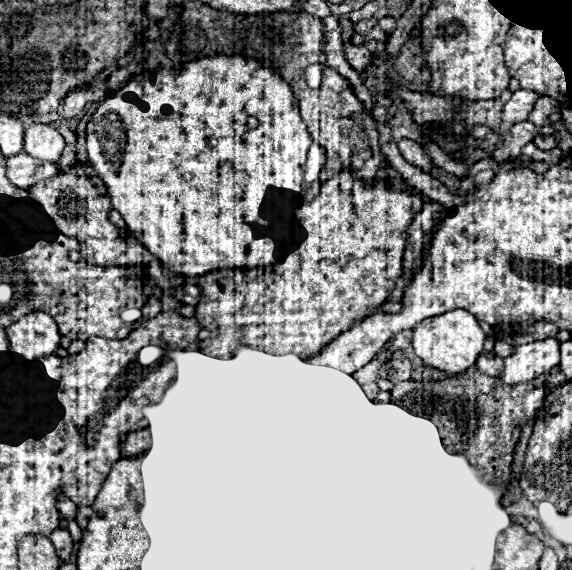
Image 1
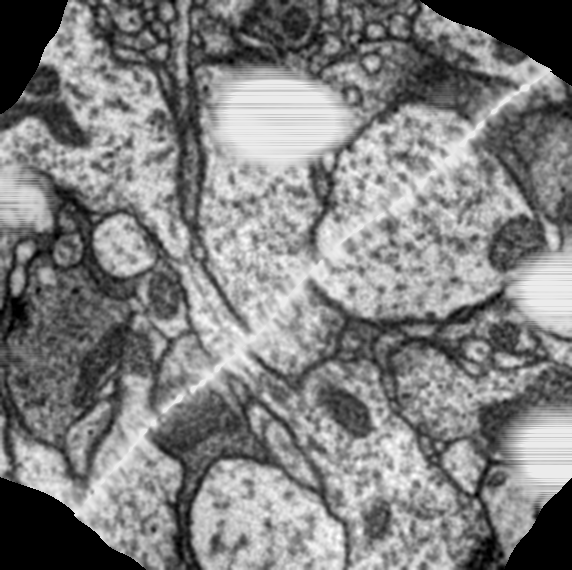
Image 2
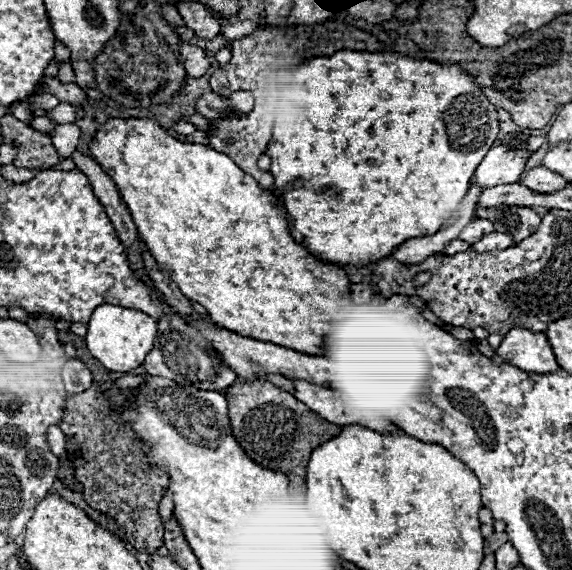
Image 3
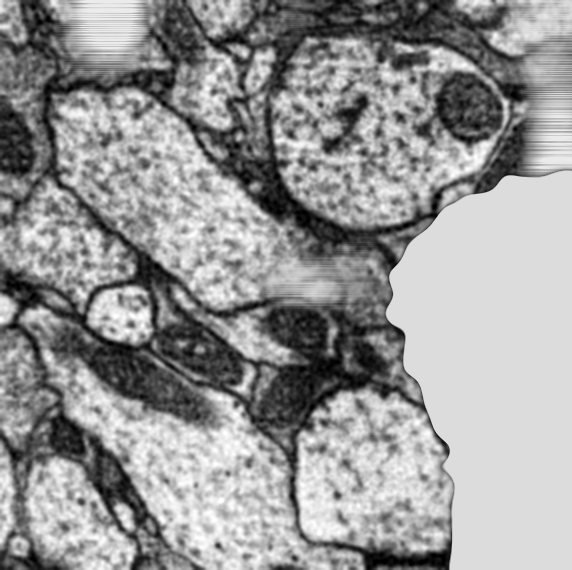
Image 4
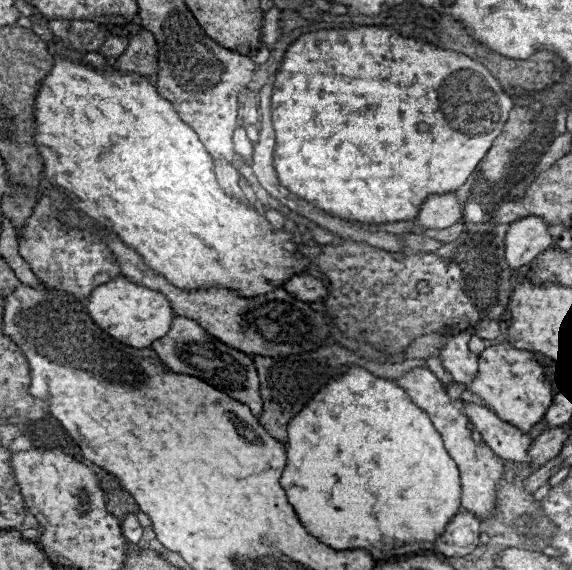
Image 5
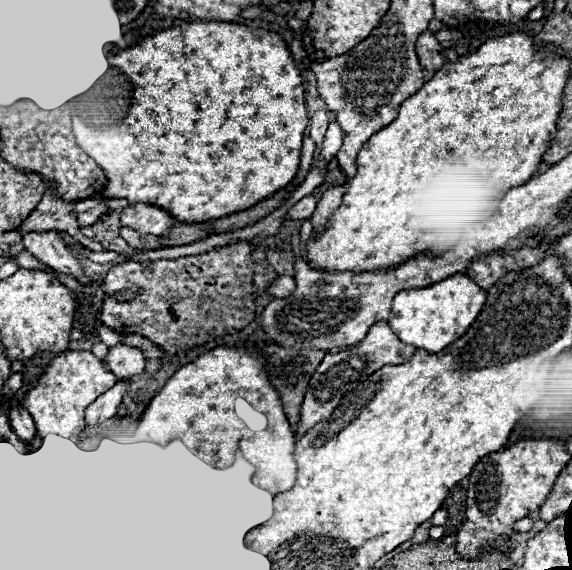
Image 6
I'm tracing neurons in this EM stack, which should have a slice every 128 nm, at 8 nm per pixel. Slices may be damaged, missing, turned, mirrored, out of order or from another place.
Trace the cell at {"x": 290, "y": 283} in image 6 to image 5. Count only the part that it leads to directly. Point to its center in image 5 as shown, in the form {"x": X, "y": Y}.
{"x": 307, "y": 289}

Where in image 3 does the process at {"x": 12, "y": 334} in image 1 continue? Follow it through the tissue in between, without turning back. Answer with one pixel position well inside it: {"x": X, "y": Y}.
{"x": 531, "y": 352}

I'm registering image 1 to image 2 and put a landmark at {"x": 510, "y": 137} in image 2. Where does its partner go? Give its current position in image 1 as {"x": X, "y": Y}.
{"x": 163, "y": 38}

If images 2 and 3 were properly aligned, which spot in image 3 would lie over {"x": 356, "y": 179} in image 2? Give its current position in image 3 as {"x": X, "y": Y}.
{"x": 291, "y": 163}

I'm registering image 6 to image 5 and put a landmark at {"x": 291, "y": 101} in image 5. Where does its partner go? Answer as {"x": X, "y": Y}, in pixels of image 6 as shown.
{"x": 280, "y": 101}

